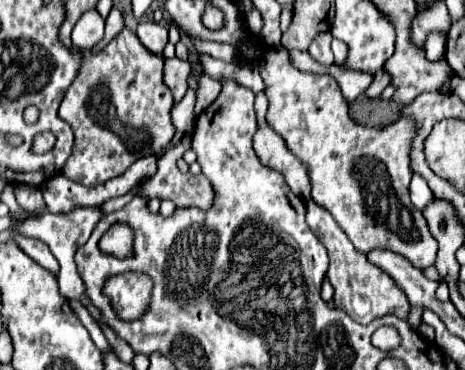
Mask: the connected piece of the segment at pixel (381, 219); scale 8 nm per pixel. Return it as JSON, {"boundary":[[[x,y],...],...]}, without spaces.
{"boundary":[[[283,47],[269,49],[265,53],[265,57],[259,63],[259,73],[267,83],[265,93],[269,99],[269,127],[287,141],[287,147],[303,163],[307,163],[313,185],[313,201],[333,215],[333,219],[345,231],[353,247],[365,255],[373,249],[389,249],[393,253],[407,257],[417,269],[427,269],[435,265],[437,241],[429,233],[425,217],[413,207],[409,199],[409,145],[415,135],[414,119],[403,117],[397,123],[387,125],[383,129],[365,129],[361,125],[355,125],[347,115],[347,101],[341,95],[337,81],[329,75],[297,71],[289,61],[287,49]]]}

